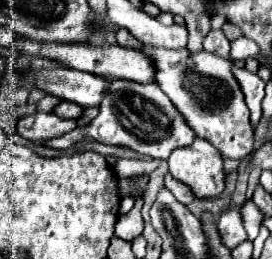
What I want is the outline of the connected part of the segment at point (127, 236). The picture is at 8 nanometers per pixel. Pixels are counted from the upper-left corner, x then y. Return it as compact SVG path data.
M136 195L134 200L133 209L127 215L121 215L117 219L117 225L115 225L115 237L123 239L123 241L129 241L129 243L135 237L139 237L141 231L143 231L143 217L141 215L143 207L142 195Z

